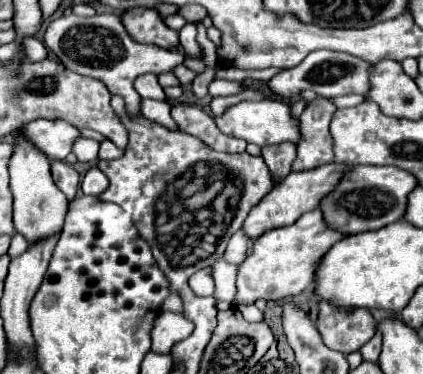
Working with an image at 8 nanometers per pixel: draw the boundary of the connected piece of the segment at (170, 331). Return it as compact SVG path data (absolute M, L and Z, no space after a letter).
M161 312L155 320L155 326L151 330L151 340L153 340L153 350L159 350L163 354L169 354L171 346L191 334L193 326L187 322L181 314L175 312Z

